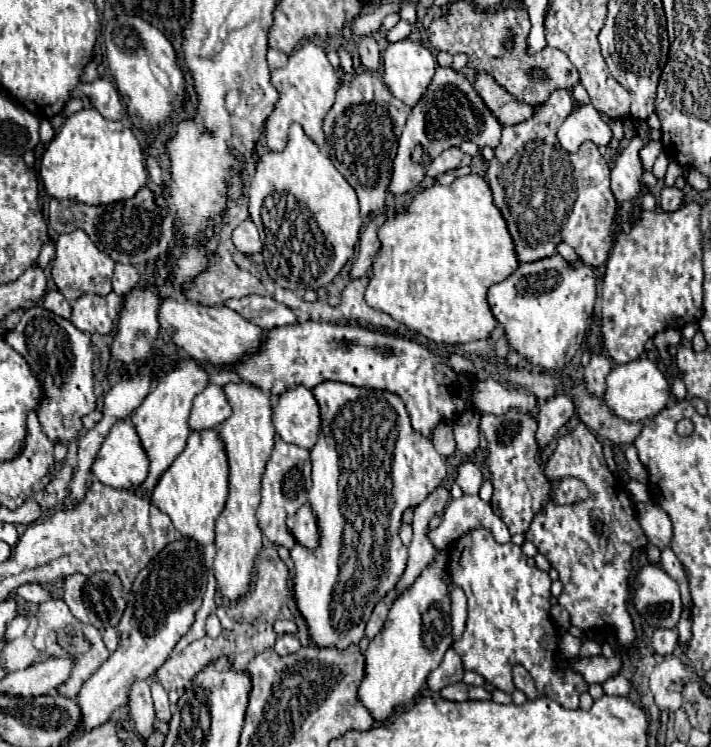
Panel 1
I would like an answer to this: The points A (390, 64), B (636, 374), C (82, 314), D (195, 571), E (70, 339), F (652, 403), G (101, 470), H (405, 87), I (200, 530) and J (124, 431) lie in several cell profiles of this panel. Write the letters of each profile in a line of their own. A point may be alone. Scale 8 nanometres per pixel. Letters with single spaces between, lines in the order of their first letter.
A H
B F
C
D
E
G J
I

